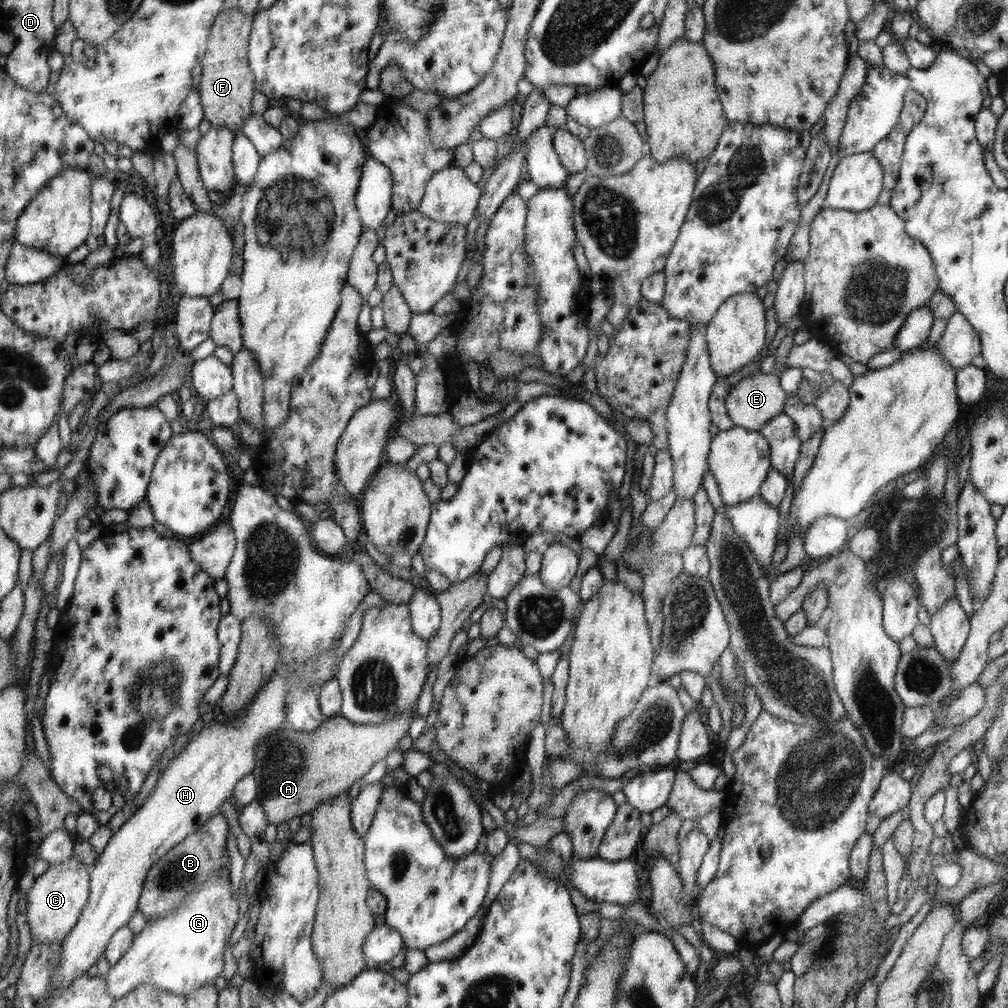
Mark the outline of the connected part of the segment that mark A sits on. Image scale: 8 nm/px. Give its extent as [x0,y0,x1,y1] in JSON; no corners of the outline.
[252,706,416,825]

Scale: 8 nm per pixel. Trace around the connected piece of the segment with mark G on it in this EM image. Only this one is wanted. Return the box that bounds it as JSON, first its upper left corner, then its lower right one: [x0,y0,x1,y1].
[105,875,238,1000]

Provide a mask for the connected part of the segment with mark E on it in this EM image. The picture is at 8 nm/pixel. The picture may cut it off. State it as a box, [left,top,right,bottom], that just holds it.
[725,367,788,431]

